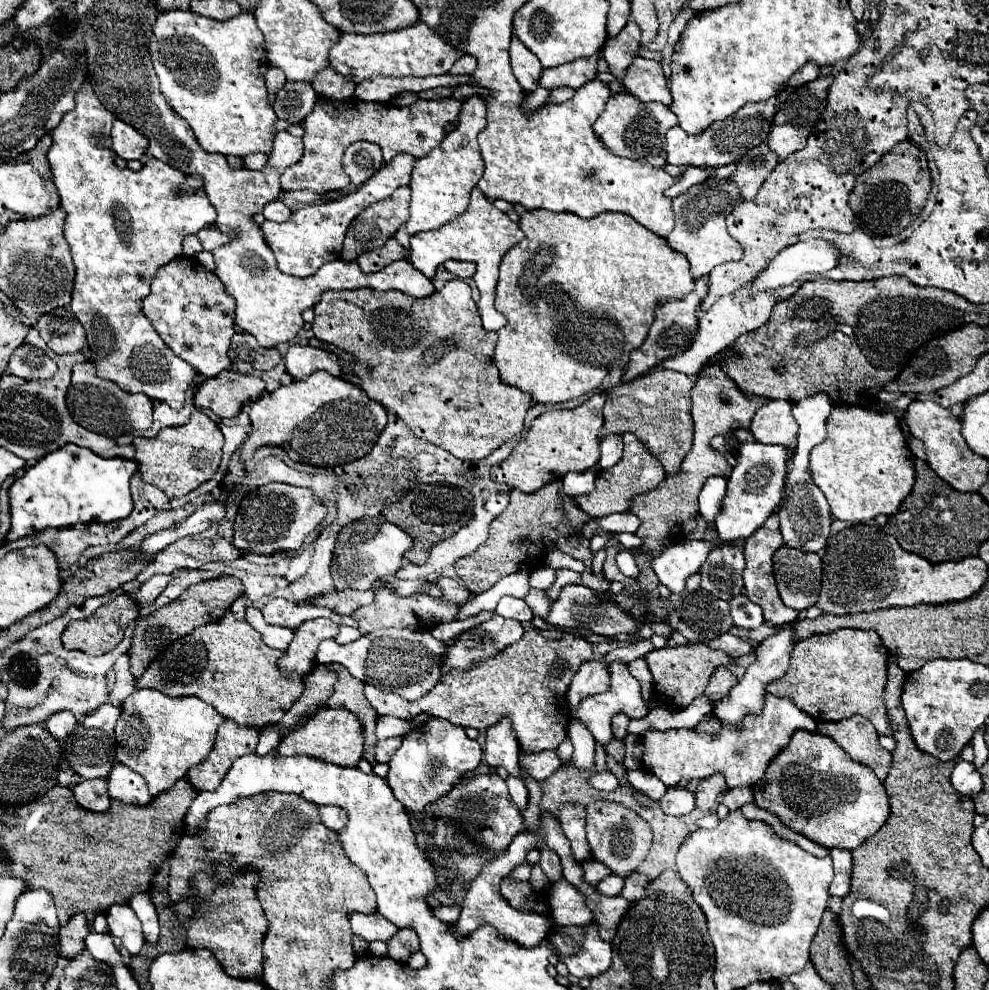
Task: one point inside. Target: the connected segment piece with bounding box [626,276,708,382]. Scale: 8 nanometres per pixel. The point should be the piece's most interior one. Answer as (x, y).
(676, 324)

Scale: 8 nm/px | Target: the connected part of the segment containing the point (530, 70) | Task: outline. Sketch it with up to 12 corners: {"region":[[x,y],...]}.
{"region":[[516,36],[510,64],[522,90],[534,92],[542,64]]}

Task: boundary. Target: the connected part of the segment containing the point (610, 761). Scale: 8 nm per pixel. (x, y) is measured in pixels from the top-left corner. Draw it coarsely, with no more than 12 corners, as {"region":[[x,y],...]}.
{"region":[[606,756],[608,770],[622,786],[628,786],[626,768],[622,762]]}

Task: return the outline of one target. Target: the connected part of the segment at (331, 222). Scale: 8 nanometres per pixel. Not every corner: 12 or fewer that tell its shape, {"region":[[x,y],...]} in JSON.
{"region":[[398,154],[338,200],[264,220],[280,272],[306,278],[338,260],[348,224],[408,186]]}

